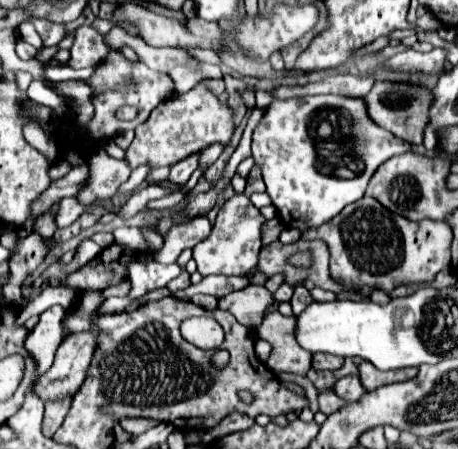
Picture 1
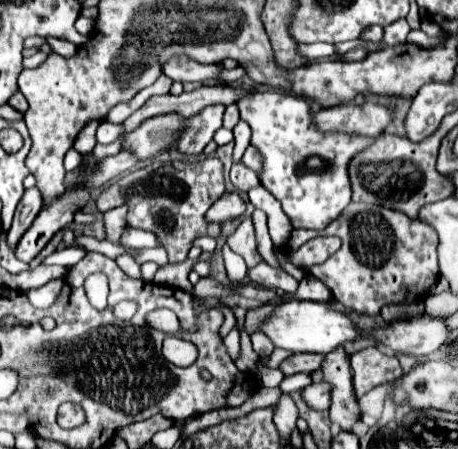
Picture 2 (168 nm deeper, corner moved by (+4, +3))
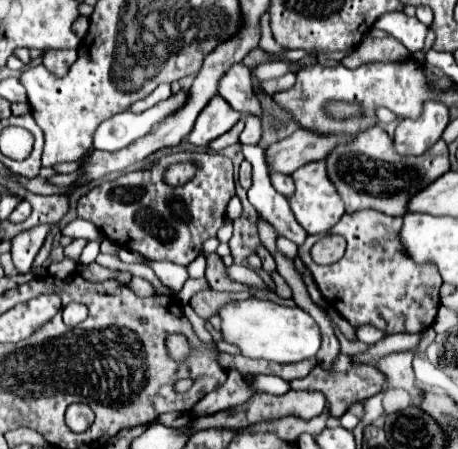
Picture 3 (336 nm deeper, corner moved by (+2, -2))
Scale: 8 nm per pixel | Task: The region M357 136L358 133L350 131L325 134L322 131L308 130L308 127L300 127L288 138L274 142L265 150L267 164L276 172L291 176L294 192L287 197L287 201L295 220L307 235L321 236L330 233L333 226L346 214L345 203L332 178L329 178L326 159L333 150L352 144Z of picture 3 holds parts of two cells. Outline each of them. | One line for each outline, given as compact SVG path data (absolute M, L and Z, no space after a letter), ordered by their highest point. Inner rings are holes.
M300 127L288 138L274 142L265 150L267 164L276 172L290 175L305 164L328 159L333 150L352 144L357 136L358 133L350 131L325 134Z
M326 160L313 161L297 168L290 174L294 192L289 197L289 206L298 225L302 226L307 235L326 235L333 226L346 214L345 203L337 192L332 178L329 178Z

